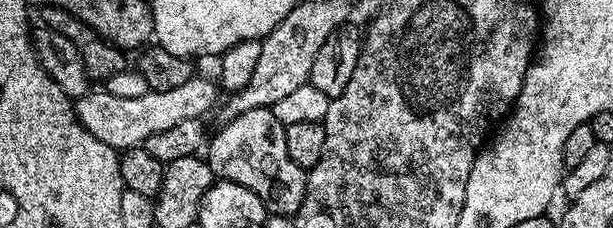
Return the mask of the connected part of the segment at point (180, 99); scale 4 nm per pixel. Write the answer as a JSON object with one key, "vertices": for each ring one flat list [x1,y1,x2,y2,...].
{"vertices":[[197,74,183,86,175,86,175,90,150,90,143,94,143,98,115,98,115,94,110,92,93,90,76,97,77,121,91,134,95,134,99,142,107,142,107,146,118,150,136,148,144,145,151,134,159,134,159,130,168,130,170,126,176,126,184,120,201,120,204,112,213,103,218,103,219,88,214,81,213,84]]}

